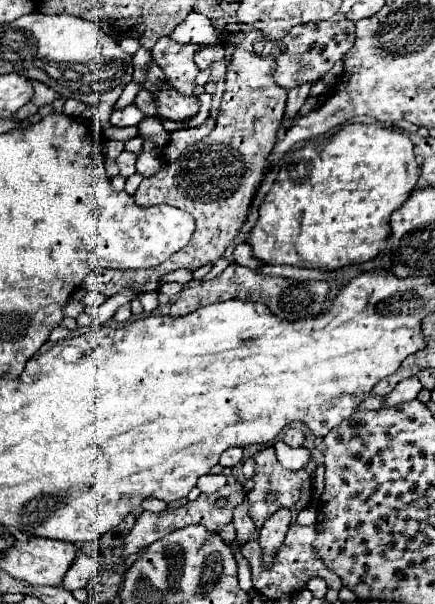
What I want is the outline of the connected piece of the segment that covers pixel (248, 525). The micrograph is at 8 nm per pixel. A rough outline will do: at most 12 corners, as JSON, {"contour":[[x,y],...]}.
{"contour":[[245,498],[233,512],[237,540],[245,544],[255,532]]}

